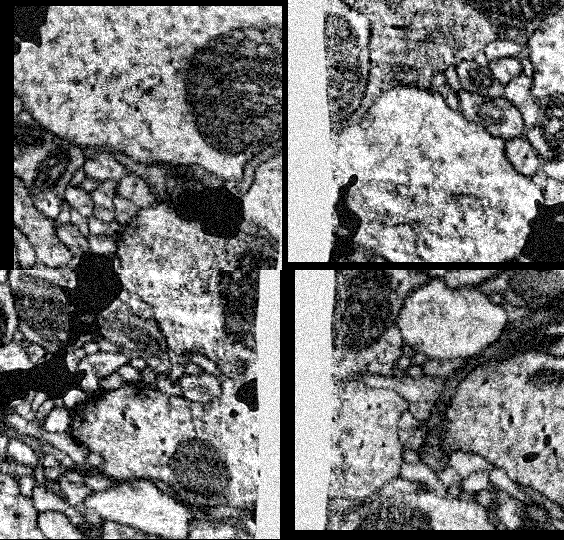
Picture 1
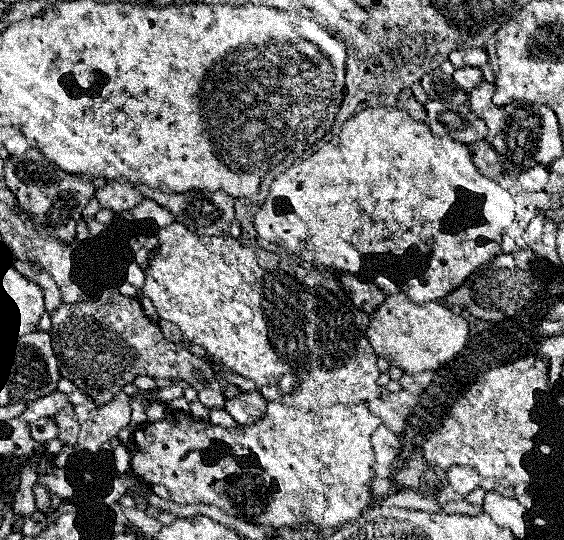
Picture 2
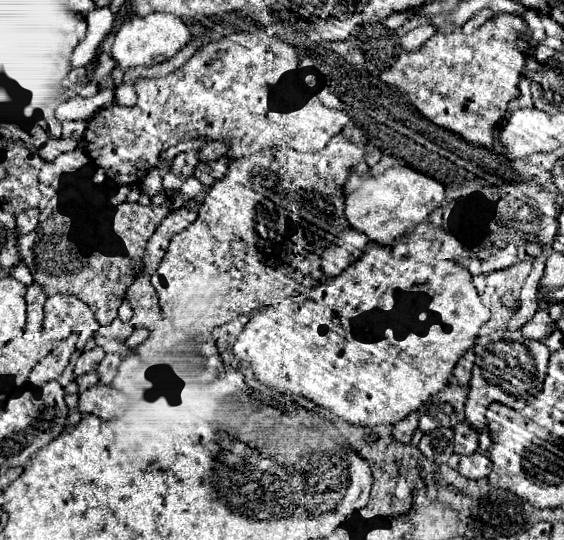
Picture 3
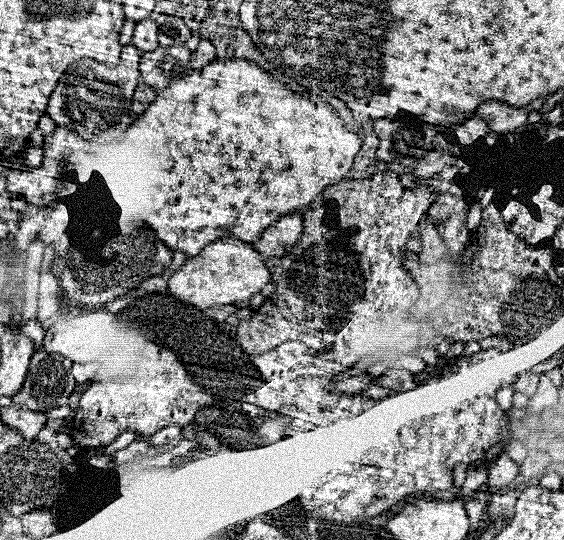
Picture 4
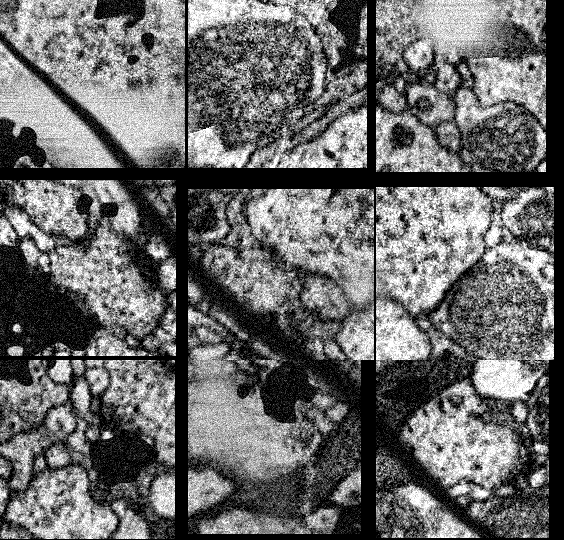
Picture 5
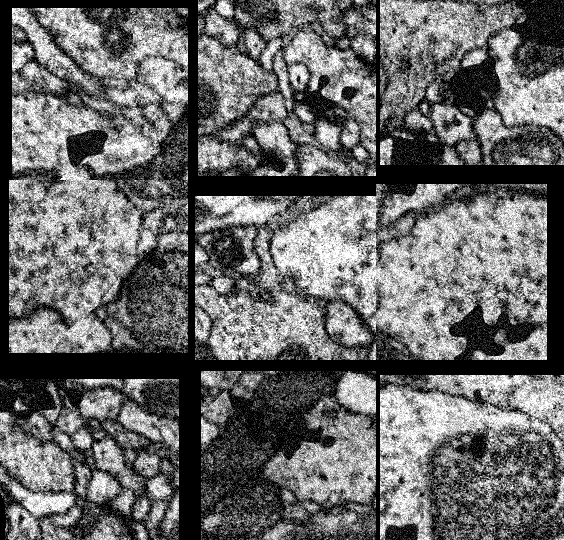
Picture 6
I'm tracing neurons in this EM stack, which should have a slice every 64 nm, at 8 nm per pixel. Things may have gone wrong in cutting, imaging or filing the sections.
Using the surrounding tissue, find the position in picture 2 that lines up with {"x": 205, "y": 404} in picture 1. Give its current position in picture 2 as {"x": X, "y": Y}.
{"x": 253, "y": 428}

